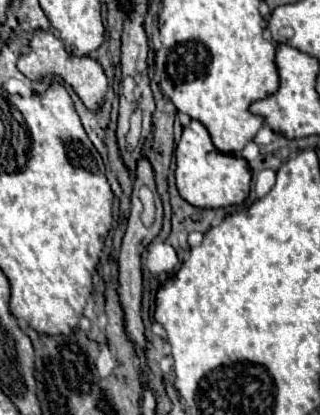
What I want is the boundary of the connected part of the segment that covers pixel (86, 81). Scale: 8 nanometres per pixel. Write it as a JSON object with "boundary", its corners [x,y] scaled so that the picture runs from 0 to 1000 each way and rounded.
{"boundary":[[[116,72],[103,82],[103,96],[97,96],[97,125],[91,130],[72,130],[53,149],[53,164],[91,188],[91,193],[134,193],[141,183],[184,183],[197,188],[234,222],[241,231],[259,241],[259,251],[272,255],[272,265],[284,270],[303,270],[316,255],[322,255],[322,241],[328,241],[328,227],[334,227],[334,212],[341,212],[341,198],[334,198],[334,183],[316,164],[316,154],[291,140],[241,140],[228,130],[216,130],[197,111],[197,101],[159,82],[159,77],[141,77],[141,72]]]}

